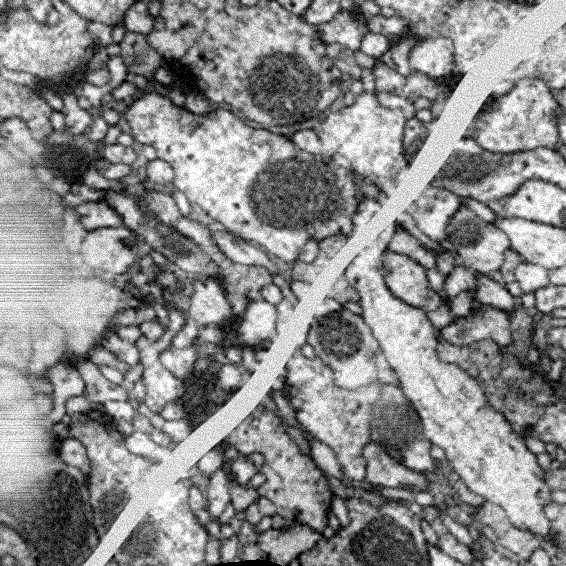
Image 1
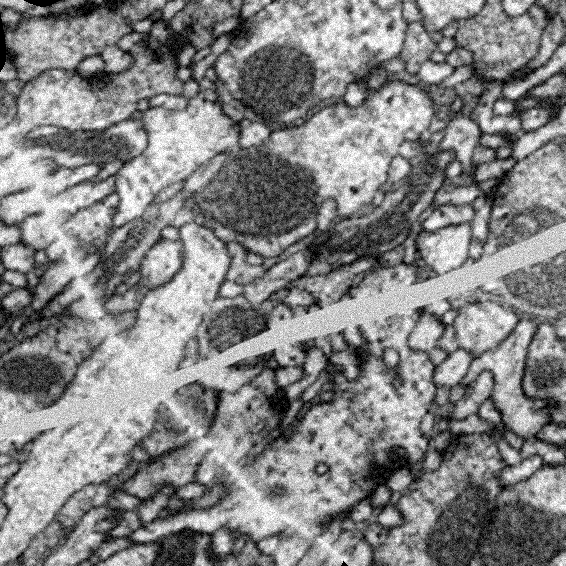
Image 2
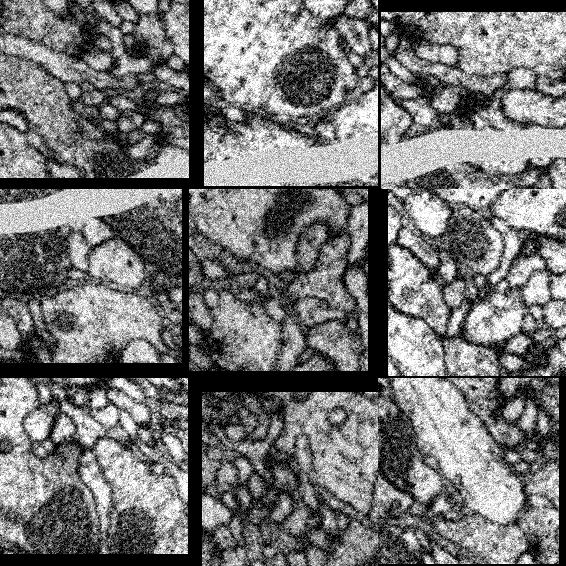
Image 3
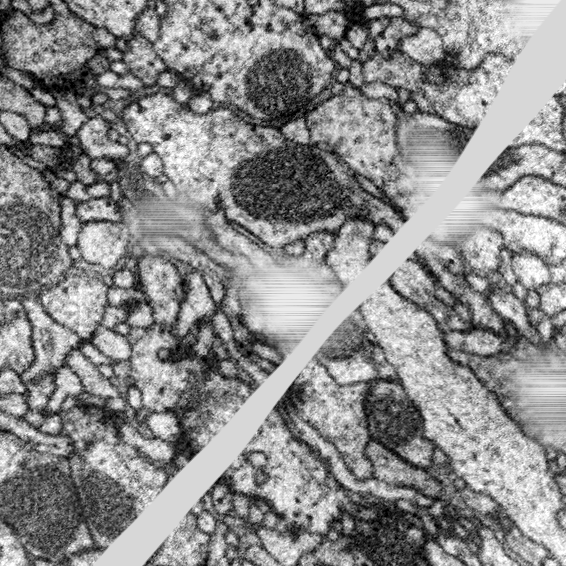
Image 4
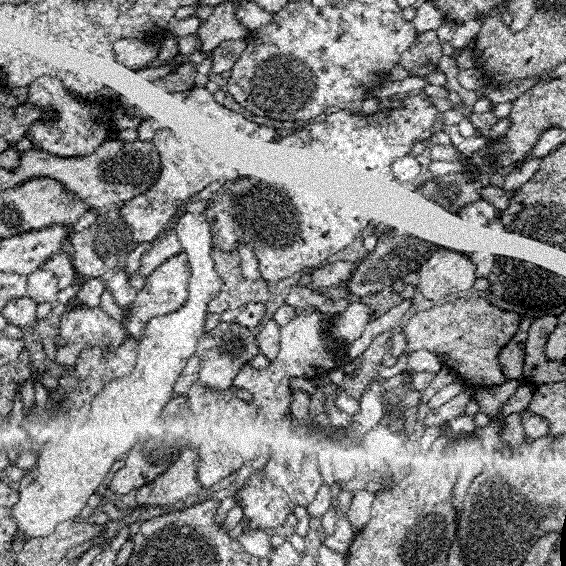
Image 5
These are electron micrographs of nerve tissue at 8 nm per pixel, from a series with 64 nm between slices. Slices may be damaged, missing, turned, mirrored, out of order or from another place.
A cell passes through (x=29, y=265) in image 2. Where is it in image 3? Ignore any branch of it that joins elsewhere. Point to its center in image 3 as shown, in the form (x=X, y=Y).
(x=557, y=313)

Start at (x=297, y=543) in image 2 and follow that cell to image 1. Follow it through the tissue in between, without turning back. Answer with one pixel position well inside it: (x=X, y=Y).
(x=283, y=546)

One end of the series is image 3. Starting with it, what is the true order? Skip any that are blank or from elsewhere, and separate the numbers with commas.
3, 5, 1, 4, 2

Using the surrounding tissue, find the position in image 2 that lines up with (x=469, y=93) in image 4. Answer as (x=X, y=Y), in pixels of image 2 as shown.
(x=78, y=102)

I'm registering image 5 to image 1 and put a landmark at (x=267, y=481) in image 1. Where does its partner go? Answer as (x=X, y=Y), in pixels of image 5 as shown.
(x=291, y=493)

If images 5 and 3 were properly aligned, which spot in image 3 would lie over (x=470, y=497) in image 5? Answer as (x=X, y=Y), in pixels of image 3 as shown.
(x=91, y=499)

